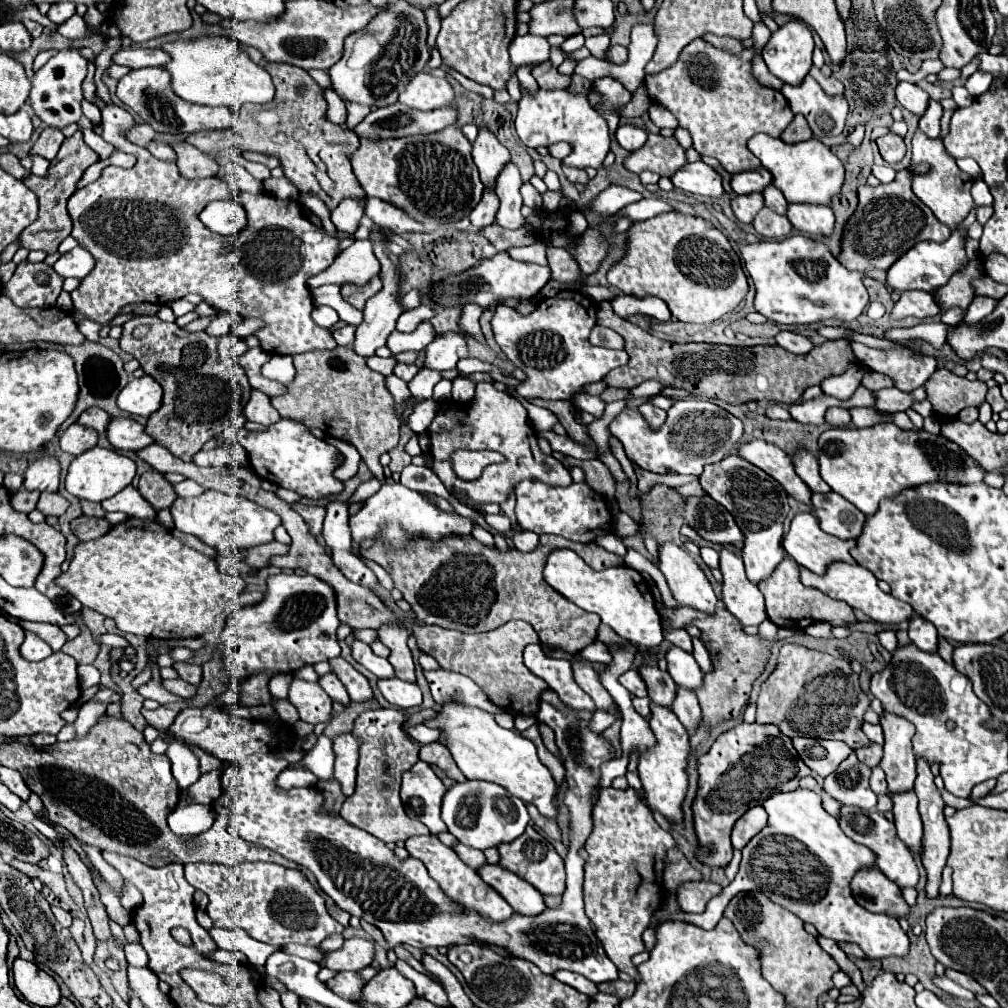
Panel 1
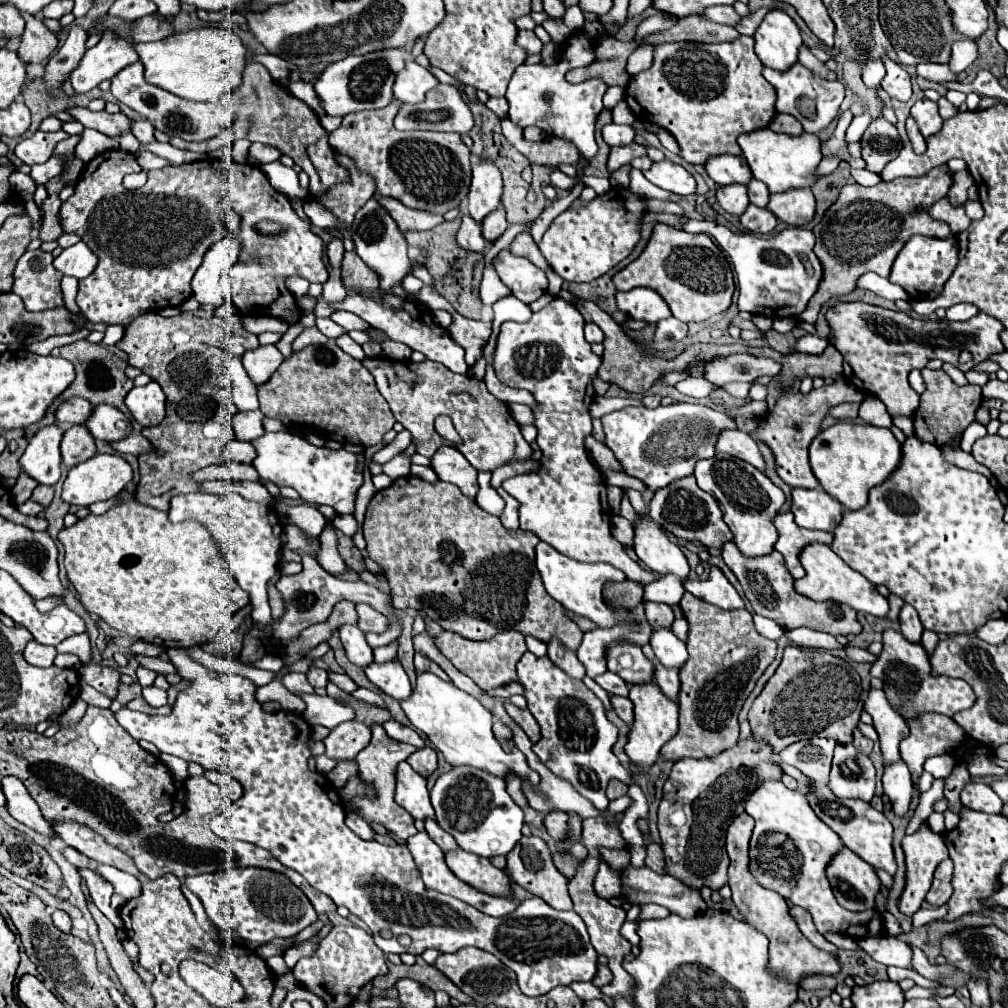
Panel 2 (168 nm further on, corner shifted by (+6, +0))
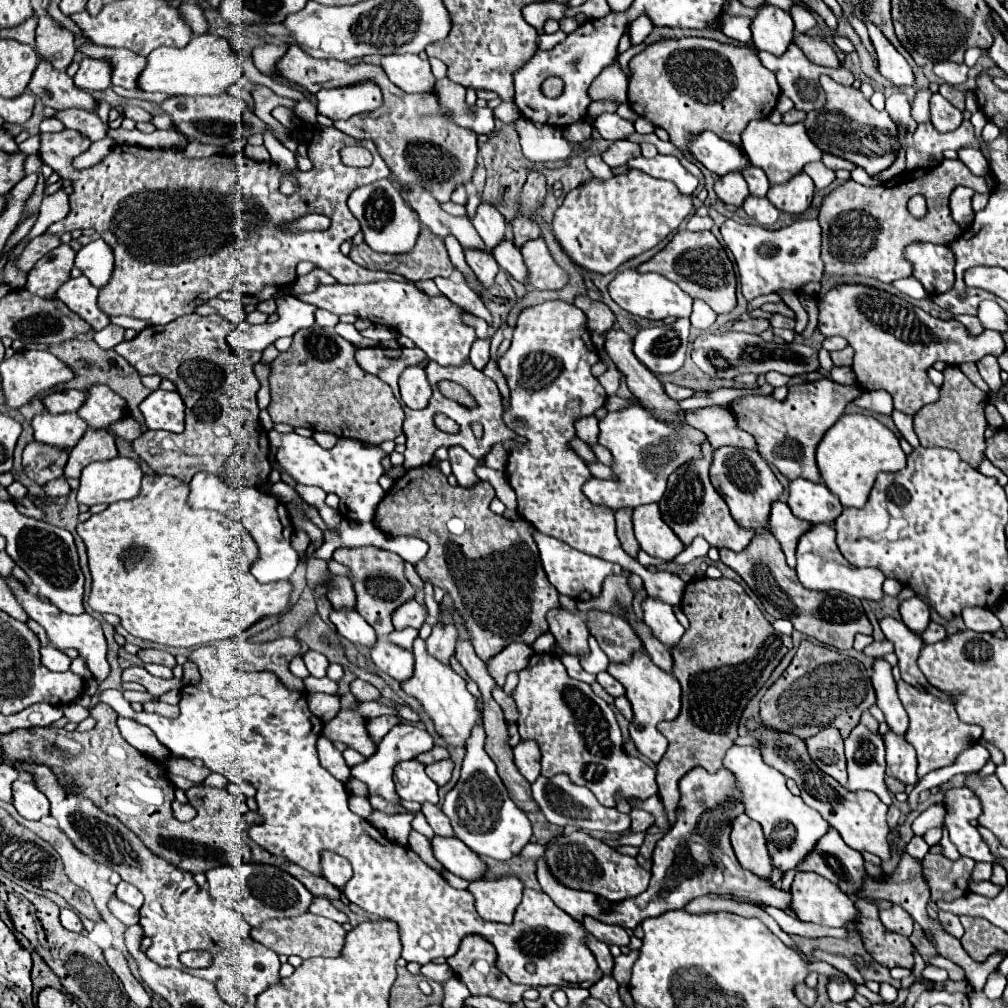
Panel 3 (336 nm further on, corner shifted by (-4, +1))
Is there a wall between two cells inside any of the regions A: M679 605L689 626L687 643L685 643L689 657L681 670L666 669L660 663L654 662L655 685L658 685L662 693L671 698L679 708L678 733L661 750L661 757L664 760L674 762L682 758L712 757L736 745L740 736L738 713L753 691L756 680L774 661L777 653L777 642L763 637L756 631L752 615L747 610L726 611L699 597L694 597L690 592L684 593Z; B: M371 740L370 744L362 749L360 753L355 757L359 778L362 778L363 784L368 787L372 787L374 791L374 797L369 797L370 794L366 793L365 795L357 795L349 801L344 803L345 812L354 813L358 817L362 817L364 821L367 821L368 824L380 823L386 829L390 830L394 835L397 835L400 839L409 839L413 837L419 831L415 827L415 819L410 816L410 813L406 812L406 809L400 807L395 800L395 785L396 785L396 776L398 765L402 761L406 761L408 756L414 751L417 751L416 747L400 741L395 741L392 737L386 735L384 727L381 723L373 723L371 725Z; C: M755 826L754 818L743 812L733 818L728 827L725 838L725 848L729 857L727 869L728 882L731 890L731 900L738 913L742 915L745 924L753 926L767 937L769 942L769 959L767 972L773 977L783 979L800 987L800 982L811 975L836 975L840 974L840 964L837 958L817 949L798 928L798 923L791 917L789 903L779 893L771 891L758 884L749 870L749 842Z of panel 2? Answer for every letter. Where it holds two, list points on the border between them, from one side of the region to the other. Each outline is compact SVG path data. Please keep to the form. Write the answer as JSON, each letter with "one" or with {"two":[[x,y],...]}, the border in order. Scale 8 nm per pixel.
{"A":{"two":[[679,670],[680,687],[677,704]]},"B":"one","C":"one"}

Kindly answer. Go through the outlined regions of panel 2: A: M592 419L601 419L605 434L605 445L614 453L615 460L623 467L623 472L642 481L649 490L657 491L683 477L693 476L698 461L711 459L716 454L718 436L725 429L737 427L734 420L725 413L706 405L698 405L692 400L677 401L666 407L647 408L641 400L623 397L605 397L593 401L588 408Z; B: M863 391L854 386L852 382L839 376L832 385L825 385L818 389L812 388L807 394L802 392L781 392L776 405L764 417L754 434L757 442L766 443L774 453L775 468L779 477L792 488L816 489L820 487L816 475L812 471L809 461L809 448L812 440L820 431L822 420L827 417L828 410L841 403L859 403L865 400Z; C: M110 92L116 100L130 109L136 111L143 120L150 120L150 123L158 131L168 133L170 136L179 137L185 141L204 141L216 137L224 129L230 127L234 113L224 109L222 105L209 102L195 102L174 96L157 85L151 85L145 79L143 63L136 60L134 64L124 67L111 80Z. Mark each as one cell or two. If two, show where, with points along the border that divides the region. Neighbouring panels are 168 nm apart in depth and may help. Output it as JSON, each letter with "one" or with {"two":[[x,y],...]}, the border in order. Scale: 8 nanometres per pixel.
{"A":{"two":[[643,406],[624,406],[617,410],[612,410],[600,418]]},"B":"one","C":"one"}

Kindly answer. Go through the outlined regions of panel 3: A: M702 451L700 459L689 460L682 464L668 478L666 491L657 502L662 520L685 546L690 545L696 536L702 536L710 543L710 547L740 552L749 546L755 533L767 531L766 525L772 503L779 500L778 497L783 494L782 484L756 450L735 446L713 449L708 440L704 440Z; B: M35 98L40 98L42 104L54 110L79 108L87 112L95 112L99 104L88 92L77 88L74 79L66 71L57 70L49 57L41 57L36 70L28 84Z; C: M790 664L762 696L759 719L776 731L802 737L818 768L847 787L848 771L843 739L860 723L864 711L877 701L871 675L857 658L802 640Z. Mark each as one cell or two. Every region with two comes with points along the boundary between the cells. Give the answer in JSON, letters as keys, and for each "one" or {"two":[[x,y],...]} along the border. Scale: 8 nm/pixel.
{"A":{"two":[[714,449],[708,468],[710,483],[724,500],[733,519],[755,532]]},"B":"one","C":{"two":[[842,739],[835,727],[827,726],[805,741]]}}

